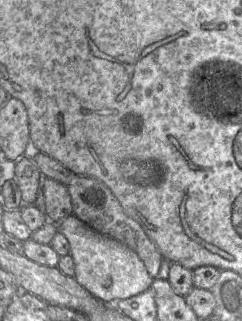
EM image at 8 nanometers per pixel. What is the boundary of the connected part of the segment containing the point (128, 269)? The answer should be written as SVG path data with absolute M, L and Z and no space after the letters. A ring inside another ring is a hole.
M74 214L55 224L58 225L58 231L69 241L70 255L75 263L74 278L99 301L105 304L114 304L117 300L134 297L151 288L154 279L149 275L143 261L131 248L116 239L95 231Z

